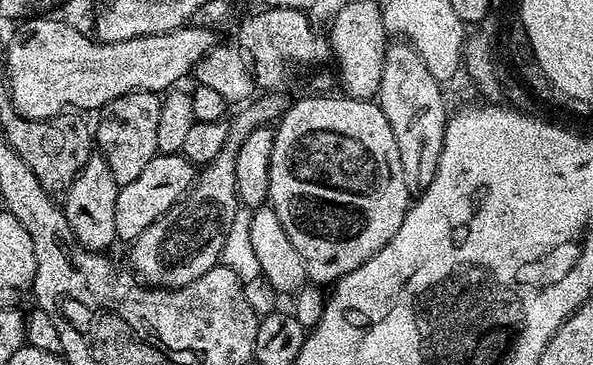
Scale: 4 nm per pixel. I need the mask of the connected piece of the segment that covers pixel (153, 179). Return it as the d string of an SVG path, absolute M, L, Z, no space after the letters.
M183 153L156 155L142 168L142 173L135 180L130 180L130 184L120 187L118 192L118 204L114 208L114 228L116 229L117 239L124 244L130 244L154 220L158 220L166 211L180 201L188 193L193 182L196 180L198 170L192 162L185 158Z

